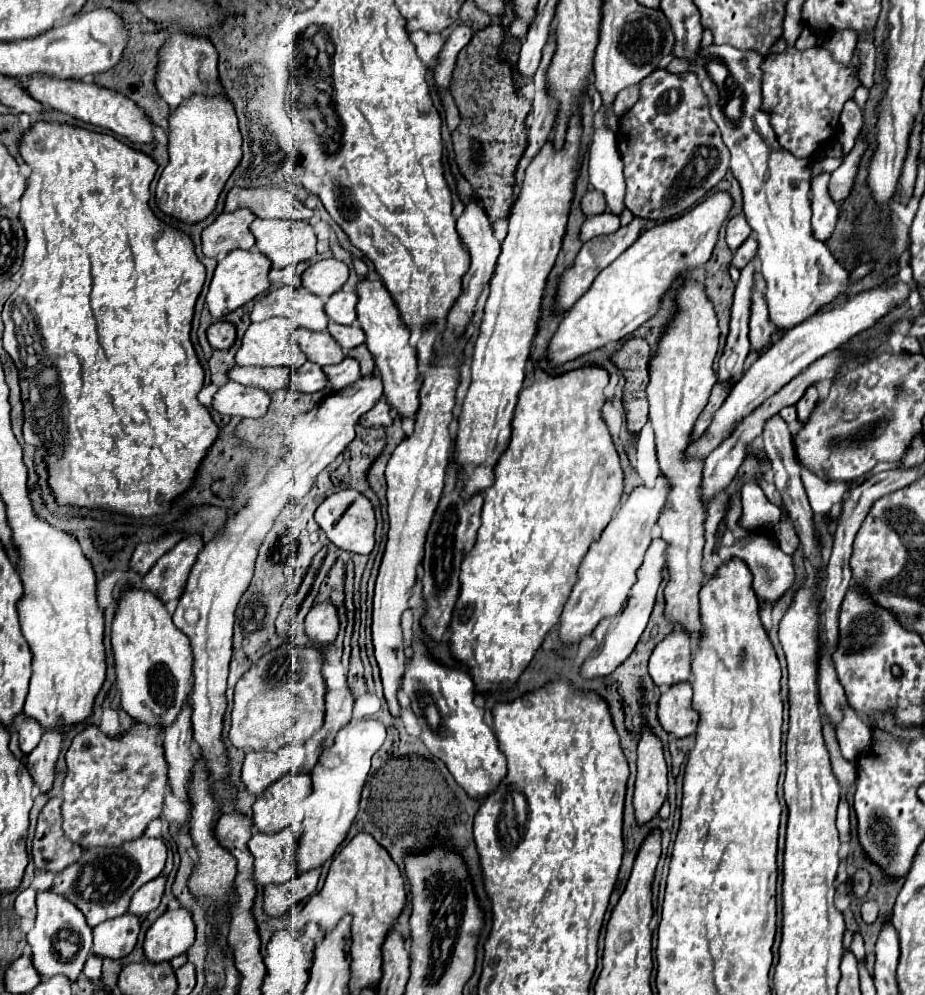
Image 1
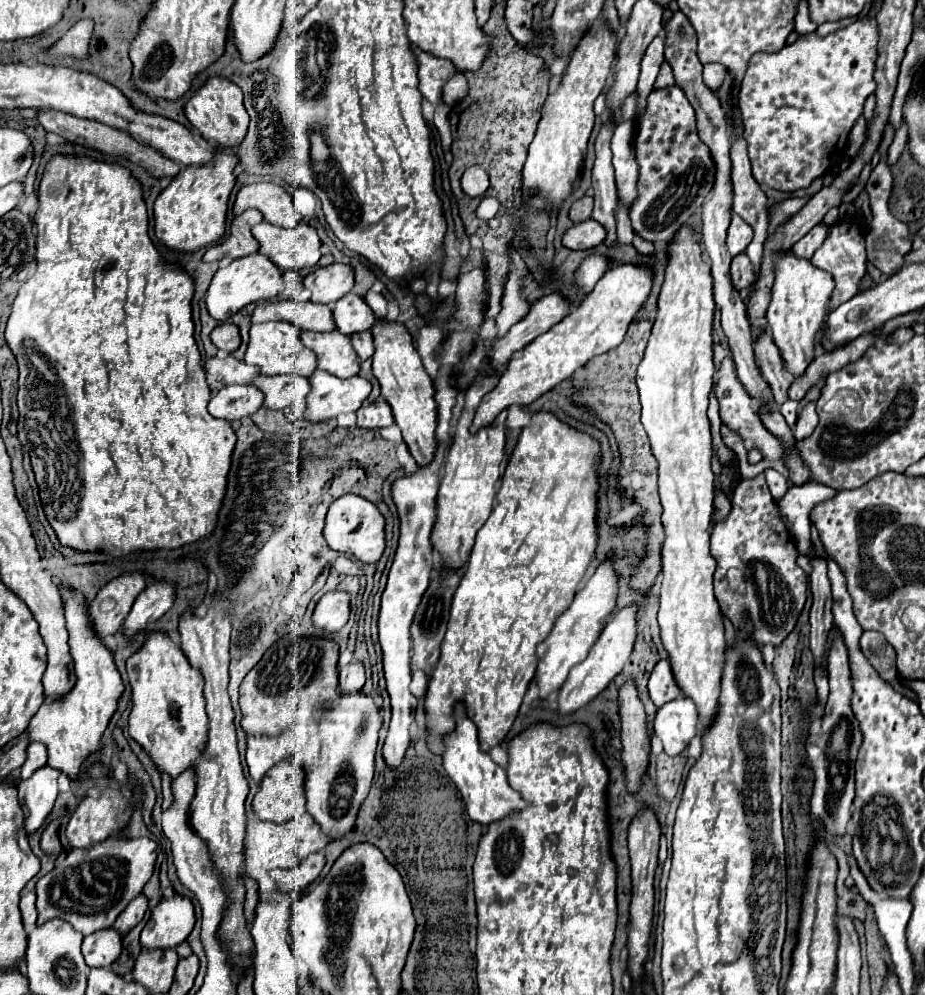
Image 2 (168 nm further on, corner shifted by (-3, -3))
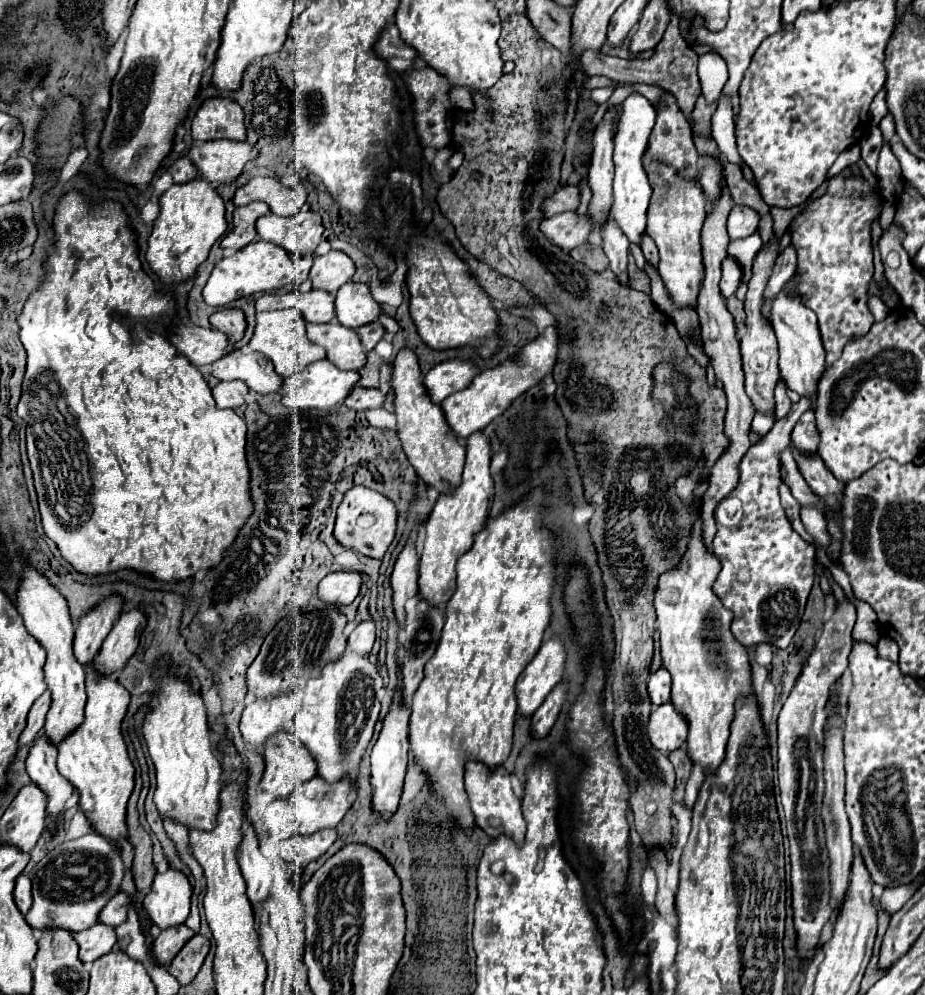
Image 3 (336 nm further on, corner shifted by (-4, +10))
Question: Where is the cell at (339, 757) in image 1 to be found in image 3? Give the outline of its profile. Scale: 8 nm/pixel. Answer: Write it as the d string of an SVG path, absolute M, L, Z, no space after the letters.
M346 650L338 660L326 664L318 678L310 678L304 688L302 708L286 726L296 734L318 762L318 774L326 782L338 782L342 776L358 774L362 754L372 740L372 732L380 712L376 690L382 688L382 678L376 664L358 652Z

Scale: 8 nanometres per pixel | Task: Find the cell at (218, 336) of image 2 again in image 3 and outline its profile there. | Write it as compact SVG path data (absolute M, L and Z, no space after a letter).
M224 308L224 310L218 310L210 316L210 324L224 332L230 340L230 344L236 344L242 336L244 336L244 330L246 330L246 320L244 320L244 314L242 310L238 308Z

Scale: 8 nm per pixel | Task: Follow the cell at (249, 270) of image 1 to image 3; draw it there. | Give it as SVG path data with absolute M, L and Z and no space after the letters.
M256 240L256 242L248 244L246 248L238 250L234 256L224 258L214 266L210 278L204 286L204 300L210 306L222 308L228 302L238 300L242 296L250 296L250 294L256 294L256 292L278 290L278 288L292 282L292 270L294 270L292 268L292 258L284 248L280 248L276 244L270 244L270 242Z

